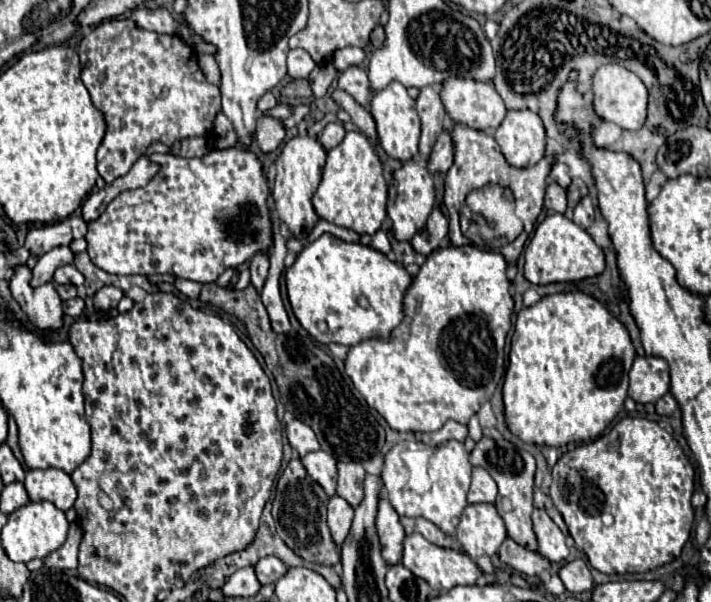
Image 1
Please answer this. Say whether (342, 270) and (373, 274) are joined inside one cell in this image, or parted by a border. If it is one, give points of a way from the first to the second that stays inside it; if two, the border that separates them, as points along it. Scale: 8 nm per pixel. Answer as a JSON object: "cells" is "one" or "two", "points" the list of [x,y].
{"cells":"one","points":[[344,284],[373,270]]}

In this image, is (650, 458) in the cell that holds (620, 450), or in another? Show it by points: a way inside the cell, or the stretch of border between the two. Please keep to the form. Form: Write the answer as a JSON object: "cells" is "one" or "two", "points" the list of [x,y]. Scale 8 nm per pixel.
{"cells":"one","points":[[637,450]]}

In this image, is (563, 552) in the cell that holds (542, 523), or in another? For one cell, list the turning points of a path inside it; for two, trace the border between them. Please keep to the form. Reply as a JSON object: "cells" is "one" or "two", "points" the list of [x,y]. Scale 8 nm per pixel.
{"cells":"one","points":[[548,547],[558,552]]}

